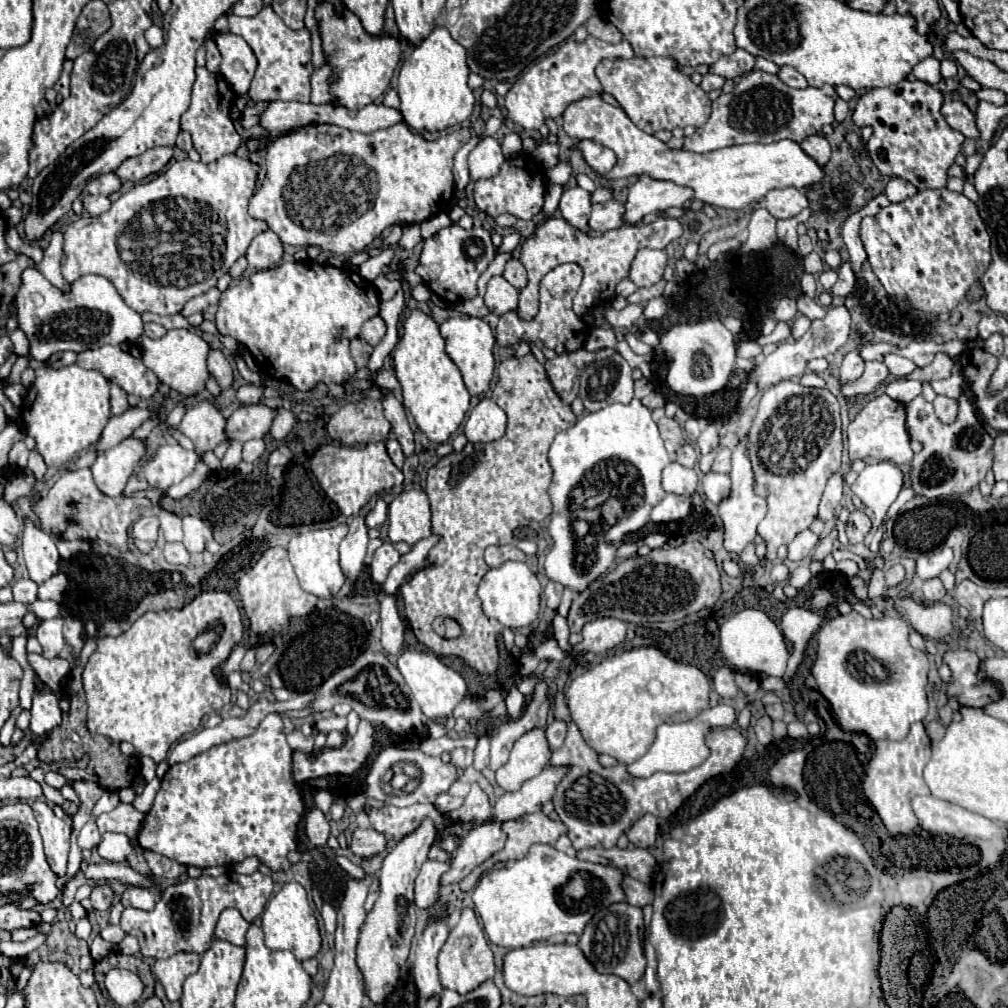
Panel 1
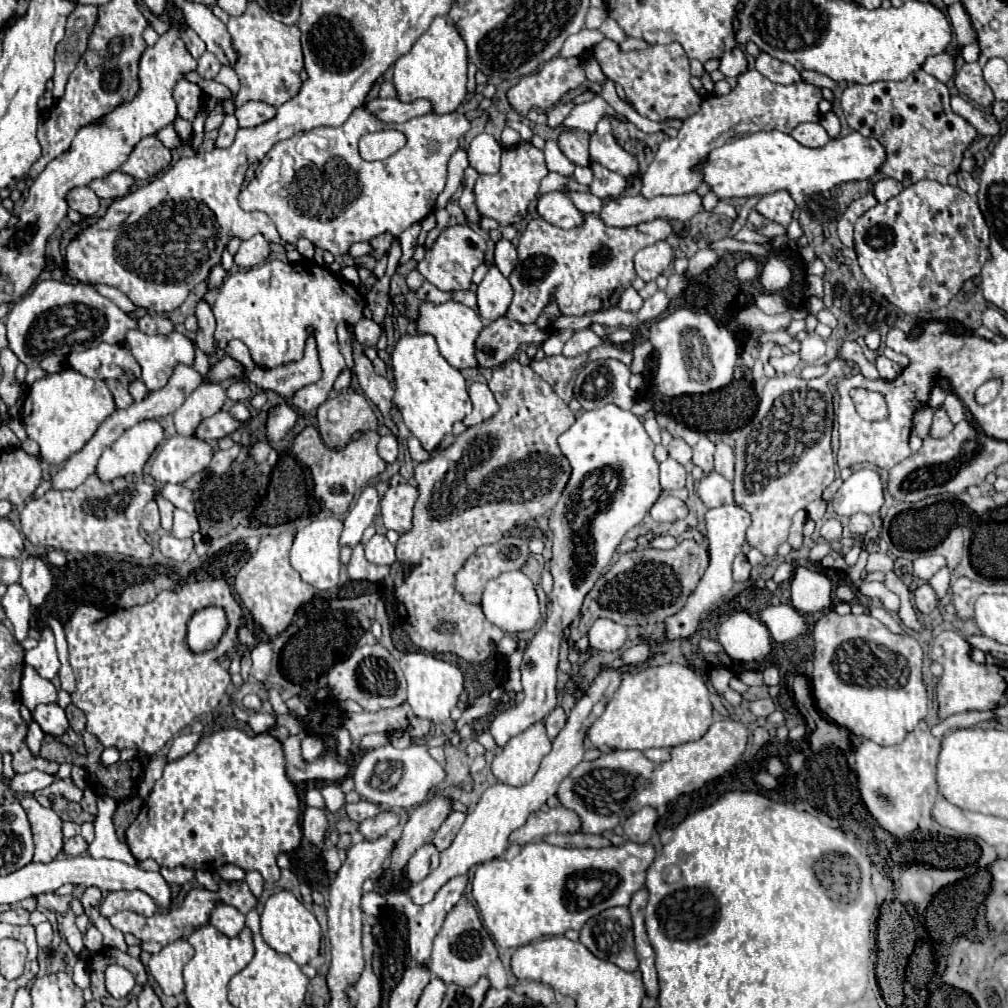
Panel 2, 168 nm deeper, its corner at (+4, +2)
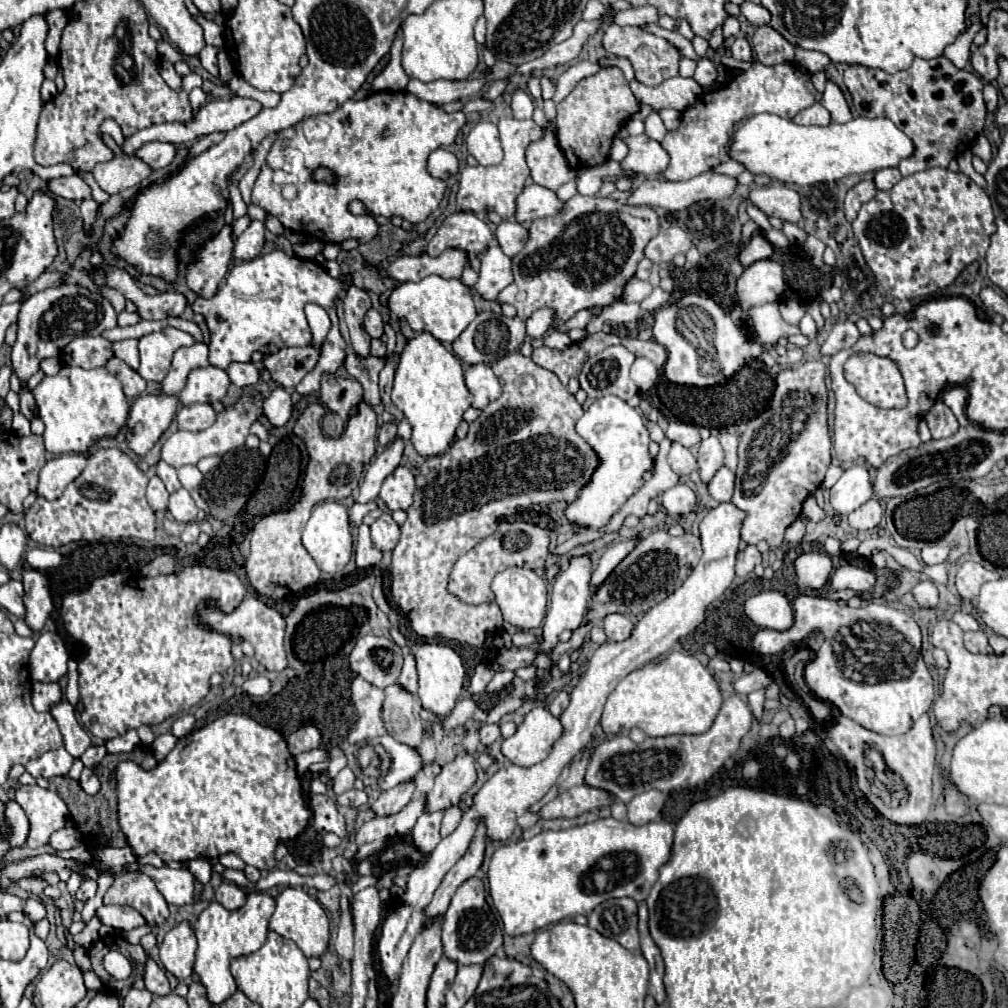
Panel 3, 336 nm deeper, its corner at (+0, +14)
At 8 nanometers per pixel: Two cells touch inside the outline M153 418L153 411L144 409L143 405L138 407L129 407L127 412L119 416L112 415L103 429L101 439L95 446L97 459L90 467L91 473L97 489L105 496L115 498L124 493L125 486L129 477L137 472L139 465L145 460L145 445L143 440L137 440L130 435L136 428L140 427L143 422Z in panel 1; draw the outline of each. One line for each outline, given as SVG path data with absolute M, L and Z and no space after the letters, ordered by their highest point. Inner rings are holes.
M143 405L138 407L129 407L127 412L119 416L112 415L103 429L101 439L95 446L98 454L109 450L126 440L136 428L140 427L143 422L153 418L153 411L144 409Z
M128 437L117 446L97 454L90 467L97 489L105 496L121 496L129 477L145 460L145 448L143 440Z

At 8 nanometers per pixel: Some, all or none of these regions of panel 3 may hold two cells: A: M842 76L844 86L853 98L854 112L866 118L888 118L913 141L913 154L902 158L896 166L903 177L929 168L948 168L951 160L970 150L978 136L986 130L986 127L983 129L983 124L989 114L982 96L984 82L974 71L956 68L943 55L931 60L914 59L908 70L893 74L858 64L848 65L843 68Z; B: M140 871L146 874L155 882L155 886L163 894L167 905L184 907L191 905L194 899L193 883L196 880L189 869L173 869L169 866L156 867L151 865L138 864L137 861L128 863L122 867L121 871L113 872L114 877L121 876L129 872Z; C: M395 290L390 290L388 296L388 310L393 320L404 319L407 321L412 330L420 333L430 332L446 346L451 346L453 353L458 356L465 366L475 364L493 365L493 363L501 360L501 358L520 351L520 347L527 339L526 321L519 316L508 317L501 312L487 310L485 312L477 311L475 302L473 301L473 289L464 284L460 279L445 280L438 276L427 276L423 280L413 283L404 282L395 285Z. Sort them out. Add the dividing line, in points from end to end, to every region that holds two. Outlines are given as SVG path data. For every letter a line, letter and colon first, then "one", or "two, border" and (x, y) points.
A: one
B: one
C: two, border (478, 312), (464, 329), (451, 346)

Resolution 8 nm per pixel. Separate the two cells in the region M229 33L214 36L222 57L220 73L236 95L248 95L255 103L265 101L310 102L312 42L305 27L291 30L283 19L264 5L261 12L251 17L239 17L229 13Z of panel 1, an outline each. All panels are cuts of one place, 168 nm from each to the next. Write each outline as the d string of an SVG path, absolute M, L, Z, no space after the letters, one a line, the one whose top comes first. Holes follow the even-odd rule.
M266 5L255 16L239 17L229 13L227 18L229 31L242 36L258 60L257 70L247 92L248 99L255 103L262 100L309 103L312 91L310 80L314 72L309 31L305 27L302 30L291 30L273 8Z
M229 31L228 34L214 36L222 57L220 73L230 84L236 95L247 95L258 60L249 44L242 36Z

